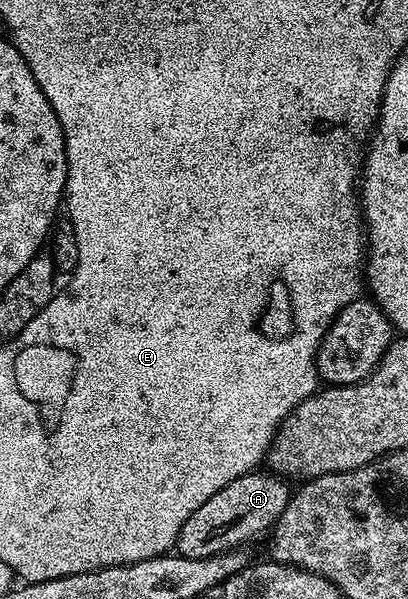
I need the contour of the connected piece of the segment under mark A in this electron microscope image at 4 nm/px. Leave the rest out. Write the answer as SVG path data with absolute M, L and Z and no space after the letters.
M253 472L238 476L238 480L230 480L226 488L214 492L186 524L176 537L175 553L184 558L205 558L221 554L227 550L243 547L244 542L256 538L260 533L271 531L276 521L282 516L290 497L289 483L279 474L271 472Z

